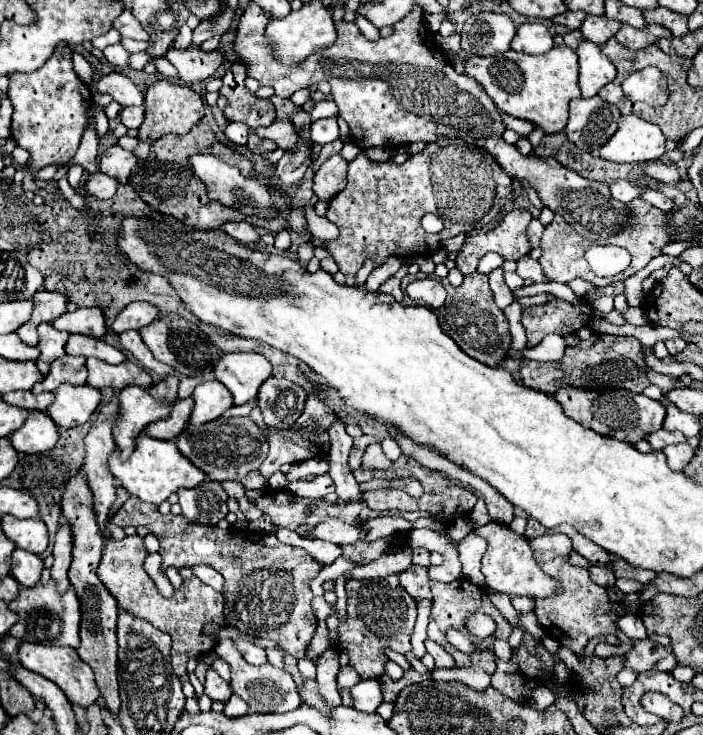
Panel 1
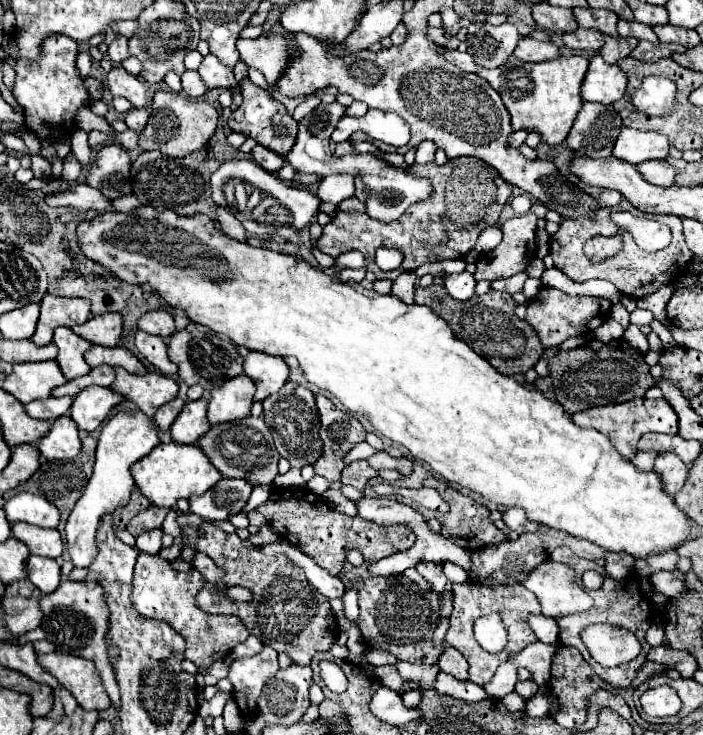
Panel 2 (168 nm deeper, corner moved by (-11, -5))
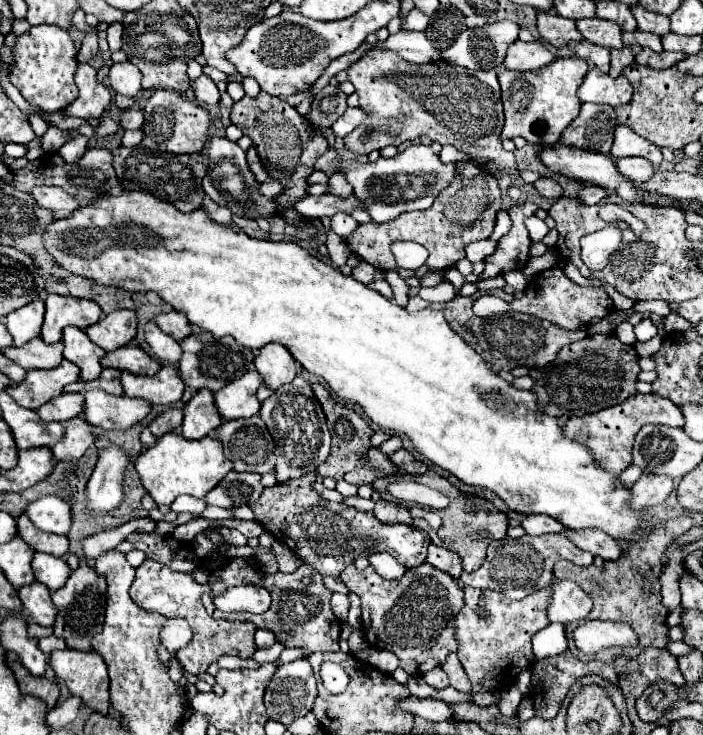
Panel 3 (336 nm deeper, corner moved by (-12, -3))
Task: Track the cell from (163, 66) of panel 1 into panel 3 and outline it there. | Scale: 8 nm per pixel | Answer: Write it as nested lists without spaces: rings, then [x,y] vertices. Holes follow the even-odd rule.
[[[200,75],[196,81],[192,81],[192,91],[194,91],[194,97],[202,103],[208,103],[208,105],[216,105],[220,101],[220,93],[218,93],[218,87],[214,85],[212,79],[208,79],[206,75]]]

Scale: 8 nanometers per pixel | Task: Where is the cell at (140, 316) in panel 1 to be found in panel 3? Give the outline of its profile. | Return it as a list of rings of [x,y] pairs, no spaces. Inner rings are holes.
[[[174,309],[168,313],[160,313],[154,317],[154,323],[168,335],[172,335],[176,341],[182,341],[184,337],[188,337],[192,333],[188,319],[184,317],[184,313],[176,313]]]

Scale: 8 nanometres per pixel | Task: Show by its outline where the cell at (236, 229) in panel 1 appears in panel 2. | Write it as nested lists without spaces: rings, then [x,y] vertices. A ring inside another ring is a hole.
[[[217,207],[217,221],[219,221],[219,227],[225,235],[229,237],[235,237],[237,241],[245,241],[245,235],[247,231],[243,229],[243,225],[235,219],[235,215],[227,213],[223,207]]]

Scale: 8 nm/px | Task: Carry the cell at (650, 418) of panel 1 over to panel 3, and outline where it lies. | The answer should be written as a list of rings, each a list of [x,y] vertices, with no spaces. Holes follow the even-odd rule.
[[[638,393],[636,397],[630,397],[628,401],[616,405],[616,407],[608,407],[604,411],[598,411],[594,415],[570,417],[568,423],[564,425],[564,433],[566,433],[566,437],[572,437],[572,439],[588,445],[592,449],[594,457],[598,457],[600,465],[604,465],[604,469],[620,475],[632,463],[634,437],[646,423],[682,427],[684,415],[682,415],[680,407],[674,405],[670,399],[662,399],[654,393],[648,393],[648,395]]]

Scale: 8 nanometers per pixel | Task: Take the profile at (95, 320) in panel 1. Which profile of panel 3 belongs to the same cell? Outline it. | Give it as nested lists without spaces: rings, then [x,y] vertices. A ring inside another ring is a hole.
[[[114,311],[110,315],[104,315],[98,323],[84,329],[84,333],[96,343],[98,347],[104,347],[106,351],[114,351],[122,345],[126,345],[136,335],[136,315],[134,311]]]

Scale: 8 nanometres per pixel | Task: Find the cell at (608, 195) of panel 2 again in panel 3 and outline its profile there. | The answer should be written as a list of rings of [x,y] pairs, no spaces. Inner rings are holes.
[[[590,185],[590,187],[584,187],[584,189],[580,191],[578,199],[580,199],[580,201],[584,201],[586,205],[596,205],[596,203],[600,203],[606,195],[608,195],[608,193],[606,193],[606,189]]]

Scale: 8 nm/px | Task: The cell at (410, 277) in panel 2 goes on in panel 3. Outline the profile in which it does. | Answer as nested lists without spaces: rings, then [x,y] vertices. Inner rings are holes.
[[[386,273],[386,281],[392,285],[392,291],[394,291],[394,299],[400,307],[406,307],[408,303],[408,283],[398,275],[398,273]]]

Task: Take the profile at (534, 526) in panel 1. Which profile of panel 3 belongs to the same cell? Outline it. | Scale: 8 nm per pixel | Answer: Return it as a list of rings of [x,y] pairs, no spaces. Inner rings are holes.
[[[548,533],[548,535],[524,535],[520,539],[512,539],[506,537],[502,541],[492,541],[488,545],[488,557],[484,561],[484,565],[472,573],[462,573],[462,583],[470,585],[470,587],[478,587],[478,589],[490,589],[490,591],[498,591],[504,593],[510,599],[524,599],[526,595],[534,593],[536,589],[544,589],[550,585],[550,573],[552,573],[552,565],[558,559],[568,559],[576,565],[588,567],[594,561],[594,555],[588,551],[578,549],[568,537],[566,533]]]

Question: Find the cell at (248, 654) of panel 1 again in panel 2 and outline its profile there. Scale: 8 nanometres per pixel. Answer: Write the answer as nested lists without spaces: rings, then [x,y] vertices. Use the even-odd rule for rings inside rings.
[[[265,647],[259,655],[247,659],[235,659],[229,667],[227,679],[233,685],[233,699],[239,707],[243,719],[253,719],[257,713],[257,699],[261,695],[263,683],[273,677],[279,669],[277,651]]]

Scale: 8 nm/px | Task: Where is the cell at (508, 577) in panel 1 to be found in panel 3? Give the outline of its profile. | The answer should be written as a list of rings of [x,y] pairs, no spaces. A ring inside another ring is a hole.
[[[552,579],[550,583],[552,601],[548,605],[548,619],[556,623],[572,623],[584,619],[592,611],[592,597],[582,591],[574,581]]]

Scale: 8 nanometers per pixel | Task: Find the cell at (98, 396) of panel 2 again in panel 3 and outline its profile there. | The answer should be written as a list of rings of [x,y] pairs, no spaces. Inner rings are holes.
[[[100,389],[84,393],[84,419],[98,429],[128,429],[142,421],[150,413],[150,405],[144,399],[132,399],[128,395],[108,395]]]

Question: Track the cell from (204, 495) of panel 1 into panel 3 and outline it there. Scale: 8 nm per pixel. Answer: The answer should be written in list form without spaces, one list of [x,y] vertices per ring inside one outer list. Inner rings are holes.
[[[230,471],[212,491],[208,491],[204,501],[206,505],[234,509],[234,507],[246,505],[248,501],[256,501],[262,489],[264,487],[260,485],[260,475]]]

